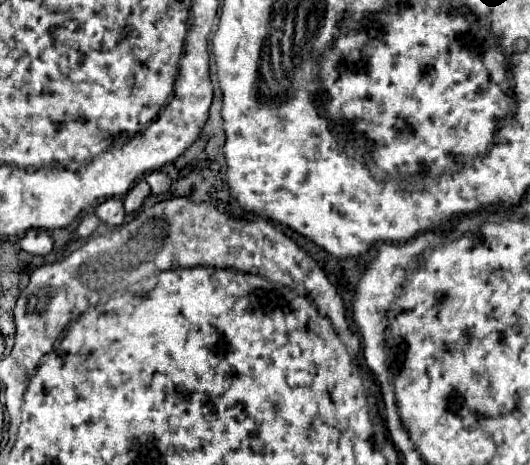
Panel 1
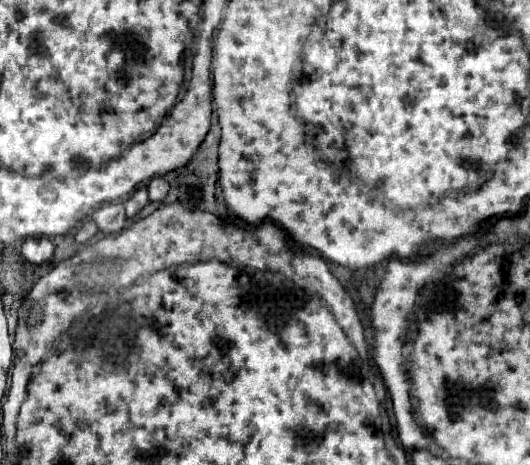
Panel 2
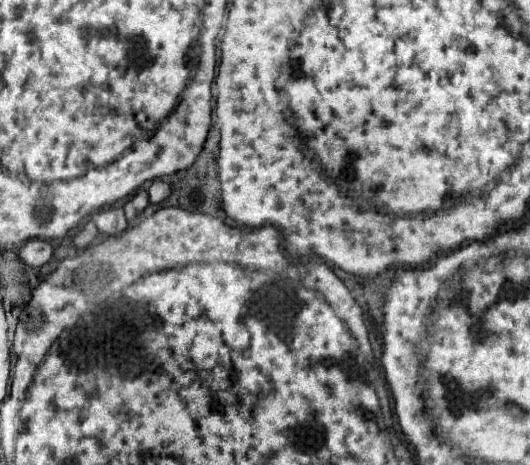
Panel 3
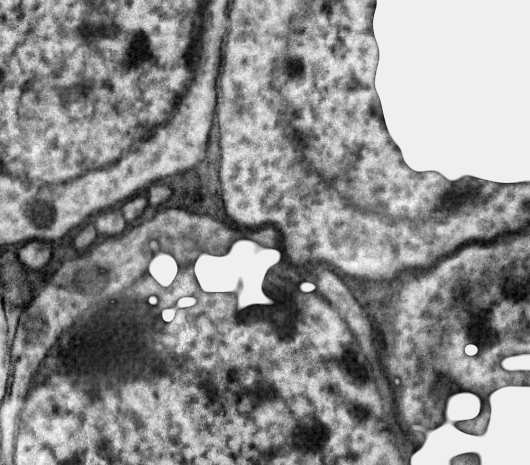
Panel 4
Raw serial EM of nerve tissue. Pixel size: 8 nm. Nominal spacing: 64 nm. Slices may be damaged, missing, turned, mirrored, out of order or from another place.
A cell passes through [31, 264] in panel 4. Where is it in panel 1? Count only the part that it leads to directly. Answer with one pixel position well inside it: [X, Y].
[37, 243]

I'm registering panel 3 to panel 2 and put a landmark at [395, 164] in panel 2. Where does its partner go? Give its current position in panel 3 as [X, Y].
[395, 164]

